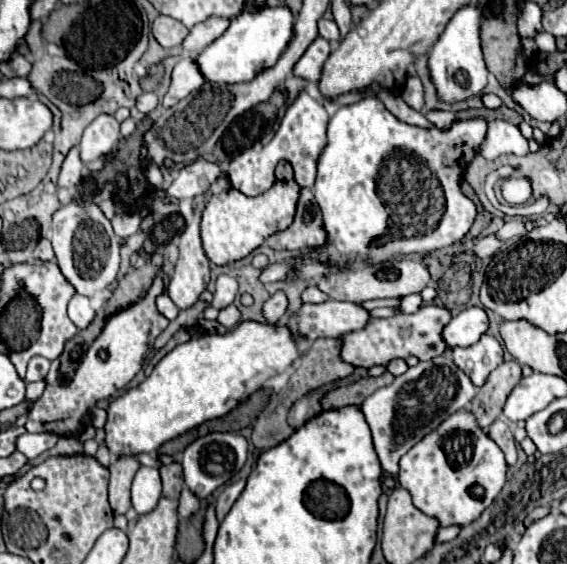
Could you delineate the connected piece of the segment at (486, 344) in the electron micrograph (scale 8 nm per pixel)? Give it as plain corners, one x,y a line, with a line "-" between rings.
483,335
477,343
461,349
453,349
455,365
473,381
475,387
485,385
489,373
503,363
503,349
491,335

